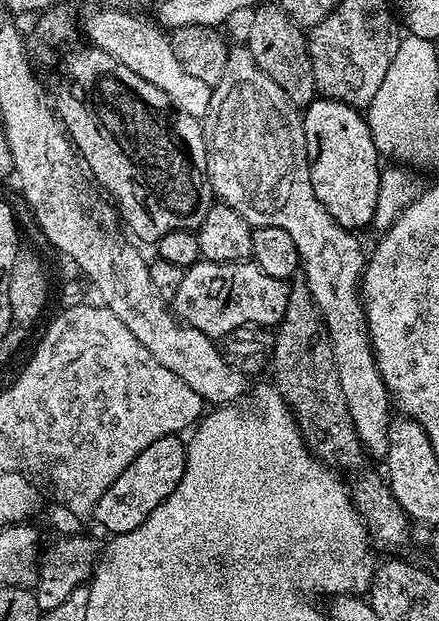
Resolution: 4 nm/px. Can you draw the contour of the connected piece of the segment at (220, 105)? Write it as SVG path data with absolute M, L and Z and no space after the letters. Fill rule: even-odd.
M233 45L228 52L226 60L226 72L222 72L222 80L218 80L218 84L212 87L212 99L210 100L210 108L202 119L204 128L204 143L206 144L206 152L208 153L208 176L207 181L210 183L210 190L213 195L216 194L221 203L229 206L234 212L238 212L238 216L242 216L247 220L249 226L255 228L258 226L269 226L270 228L283 228L290 236L290 240L294 240L294 244L300 253L300 270L306 285L310 288L310 296L314 296L314 304L318 304L318 312L322 316L322 320L326 324L326 332L328 333L328 342L332 346L334 352L334 364L338 368L338 384L342 384L342 396L346 398L347 408L350 410L351 419L354 421L355 431L358 432L361 446L372 457L372 455L385 459L389 452L389 424L392 419L392 401L387 388L384 386L382 376L376 367L376 358L372 354L372 341L368 339L368 322L364 319L364 303L362 301L362 275L366 265L366 254L360 251L360 242L355 233L351 230L343 230L330 216L330 212L326 212L326 208L318 200L318 196L314 196L314 184L310 176L310 163L308 161L308 145L306 144L306 136L304 135L304 119L301 111L286 96L286 92L282 92L282 88L278 88L278 84L274 84L274 80L270 80L270 76L266 76L266 72L262 72L262 68L258 68L258 64L254 64L254 60L250 56L247 45Z

